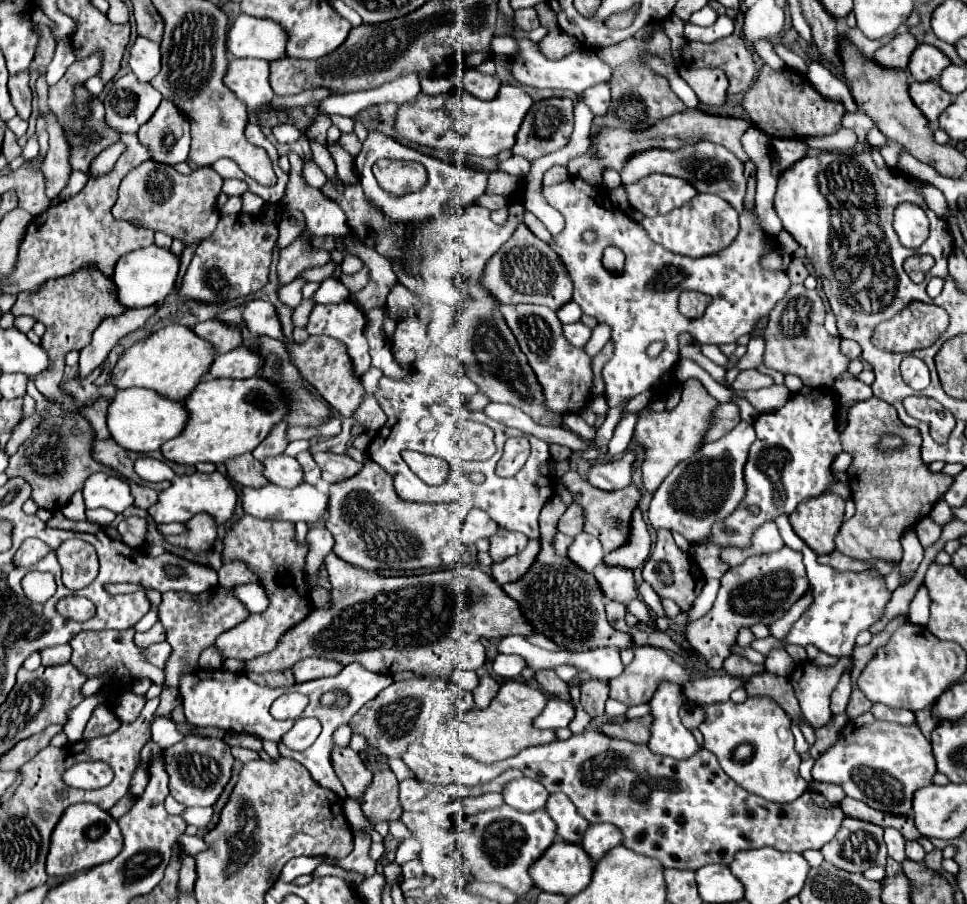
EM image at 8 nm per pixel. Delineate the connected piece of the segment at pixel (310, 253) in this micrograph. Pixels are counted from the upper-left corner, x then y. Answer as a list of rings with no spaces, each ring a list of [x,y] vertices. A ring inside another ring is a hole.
[[[300,234],[290,246],[286,246],[280,254],[278,262],[278,280],[280,284],[288,284],[294,276],[302,274],[306,268],[322,266],[330,262],[330,254],[322,248],[308,244],[306,236]]]

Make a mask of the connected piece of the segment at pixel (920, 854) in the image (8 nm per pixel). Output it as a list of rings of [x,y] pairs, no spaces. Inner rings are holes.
[[[906,842],[906,854],[908,854],[908,858],[914,860],[914,862],[922,862],[924,856],[926,856],[924,848],[922,848],[918,842]]]

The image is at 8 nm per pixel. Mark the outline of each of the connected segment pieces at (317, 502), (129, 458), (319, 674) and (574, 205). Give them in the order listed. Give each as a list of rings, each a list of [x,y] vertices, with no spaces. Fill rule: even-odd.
[[[268,484],[264,488],[244,488],[242,490],[242,506],[246,514],[262,518],[262,520],[288,520],[288,522],[306,522],[316,524],[328,514],[328,494],[318,490],[312,484],[300,484],[298,488],[282,488]]]
[[[96,438],[96,440],[92,442],[92,456],[94,456],[96,462],[102,462],[102,464],[114,468],[118,474],[122,474],[124,478],[132,480],[134,484],[150,486],[150,488],[154,488],[154,490],[158,490],[158,492],[162,492],[162,490],[166,490],[166,488],[170,486],[170,482],[150,484],[150,482],[138,478],[138,474],[134,472],[134,462],[136,462],[136,458],[138,458],[140,454],[138,454],[138,452],[130,452],[130,450],[118,446],[112,438],[108,438],[108,440],[98,440],[98,438]]]
[[[306,658],[300,660],[298,664],[292,666],[292,672],[296,676],[296,682],[308,682],[316,678],[326,678],[326,676],[336,676],[344,666],[336,660],[326,660],[326,658]]]
[[[582,178],[542,188],[542,194],[566,220],[564,230],[550,240],[550,246],[562,258],[572,278],[572,300],[584,314],[612,326],[616,350],[602,370],[608,406],[618,406],[622,400],[630,400],[644,390],[664,392],[670,384],[672,370],[680,360],[678,336],[682,332],[688,332],[701,345],[720,346],[736,342],[740,336],[750,334],[790,288],[786,272],[768,270],[760,264],[762,256],[774,250],[776,244],[762,230],[756,212],[746,208],[740,214],[740,234],[730,248],[714,256],[688,258],[652,242],[642,224],[628,218],[610,202],[604,188],[590,186]],[[586,230],[596,232],[596,240],[592,244],[582,240]],[[608,246],[622,248],[626,254],[626,268],[622,274],[614,276],[602,266],[602,250]],[[592,278],[596,284],[592,284]],[[682,290],[696,290],[712,296],[702,318],[690,320],[678,312],[678,296]],[[654,340],[666,342],[666,350],[656,360],[646,356],[646,348]]]

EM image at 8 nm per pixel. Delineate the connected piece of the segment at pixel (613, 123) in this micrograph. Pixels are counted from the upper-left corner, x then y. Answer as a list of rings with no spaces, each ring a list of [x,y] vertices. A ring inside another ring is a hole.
[[[662,28],[650,38],[648,44],[644,44],[642,40],[636,38],[628,38],[624,42],[612,44],[608,48],[600,48],[598,56],[602,60],[606,60],[616,72],[610,80],[612,86],[612,102],[610,108],[604,116],[596,116],[592,122],[592,134],[598,134],[602,128],[624,128],[624,130],[646,130],[650,126],[654,126],[658,120],[672,116],[674,112],[682,112],[686,110],[686,106],[682,104],[682,100],[678,100],[678,96],[674,96],[674,92],[670,92],[670,84],[668,80],[662,80],[662,76],[654,76],[652,72],[646,72],[646,68],[642,68],[642,64],[638,64],[638,56],[640,50],[648,50],[658,54],[667,64],[676,67],[673,56],[670,56],[670,40],[664,36]]]

